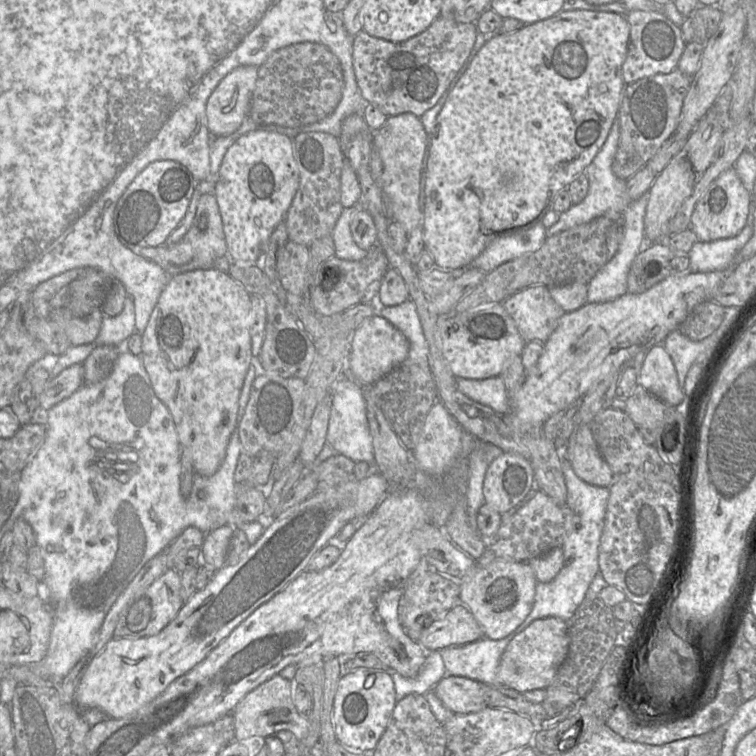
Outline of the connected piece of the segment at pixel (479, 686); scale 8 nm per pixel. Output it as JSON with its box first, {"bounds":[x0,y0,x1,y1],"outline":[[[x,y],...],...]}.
{"bounds":[433,676,486,714],"outline":[[[445,676],[433,688],[452,714],[469,714],[485,707],[486,684],[459,676]]]}

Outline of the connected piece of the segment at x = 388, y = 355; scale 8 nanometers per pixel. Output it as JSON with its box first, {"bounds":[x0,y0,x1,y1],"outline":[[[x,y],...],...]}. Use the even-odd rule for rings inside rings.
{"bounds":[346,312,409,388],"outline":[[[378,312],[367,318],[361,326],[351,332],[350,352],[346,369],[351,379],[362,388],[372,384],[403,365],[409,351],[405,336]]]}

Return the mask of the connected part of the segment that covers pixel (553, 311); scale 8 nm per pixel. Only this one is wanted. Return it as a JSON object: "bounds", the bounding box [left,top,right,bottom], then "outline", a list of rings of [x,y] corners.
{"bounds":[502,284,565,343],"outline":[[[541,284],[517,291],[502,304],[526,342],[545,343],[565,313],[551,296],[549,287]]]}

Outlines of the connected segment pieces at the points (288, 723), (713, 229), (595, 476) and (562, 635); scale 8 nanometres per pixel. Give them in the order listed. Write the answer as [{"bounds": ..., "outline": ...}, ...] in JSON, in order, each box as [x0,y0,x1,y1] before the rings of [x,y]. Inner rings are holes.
[{"bounds":[233,674,310,740],"outline":[[[279,674],[250,691],[233,709],[235,740],[245,740],[253,736],[268,737],[287,730],[298,740],[309,735],[310,725],[301,717],[292,700],[292,682]]]},{"bounds":[690,167,751,242],"outline":[[[734,167],[715,179],[696,203],[691,215],[690,229],[700,242],[710,242],[738,235],[749,214],[751,194],[744,187]]]},{"bounds":[563,425,615,487],"outline":[[[589,425],[578,426],[563,449],[575,474],[583,481],[610,487],[615,475],[603,458]]]},{"bounds":[497,617,569,693],"outline":[[[547,617],[532,622],[507,645],[497,669],[497,680],[519,693],[546,689],[567,657],[569,635],[567,621]]]}]

